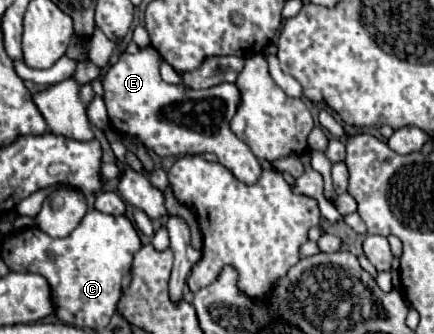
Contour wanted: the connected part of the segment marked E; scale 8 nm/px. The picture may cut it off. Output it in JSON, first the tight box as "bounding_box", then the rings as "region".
{"bounding_box":[103,46,261,184],"region":[[[153,46],[139,48],[135,54],[121,52],[119,60],[109,68],[103,80],[103,100],[111,124],[123,134],[137,136],[149,150],[161,156],[213,152],[235,178],[253,184],[261,174],[261,162],[229,126],[235,108],[239,106],[239,88],[235,84],[219,84],[207,90],[191,90],[183,84],[173,86],[163,82],[159,74],[161,62],[163,60]]]}

